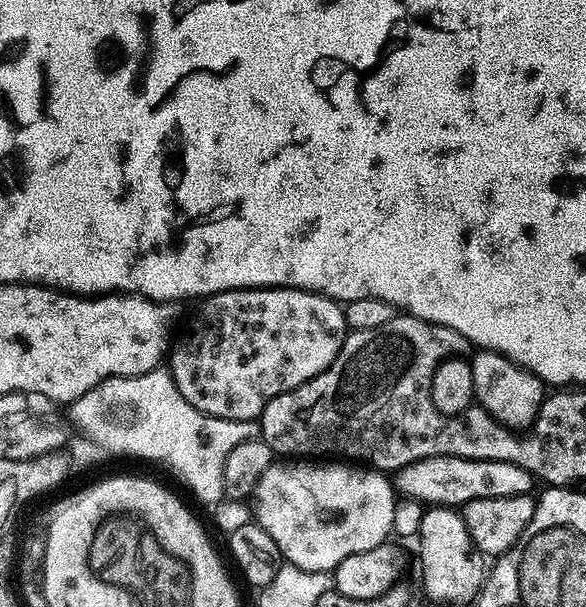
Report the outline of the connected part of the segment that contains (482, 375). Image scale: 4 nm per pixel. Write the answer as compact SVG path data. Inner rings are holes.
M478 350L472 356L472 386L477 407L492 414L507 427L522 428L533 423L542 401L548 395L547 385L535 372L522 368L515 360L510 360L493 350Z

